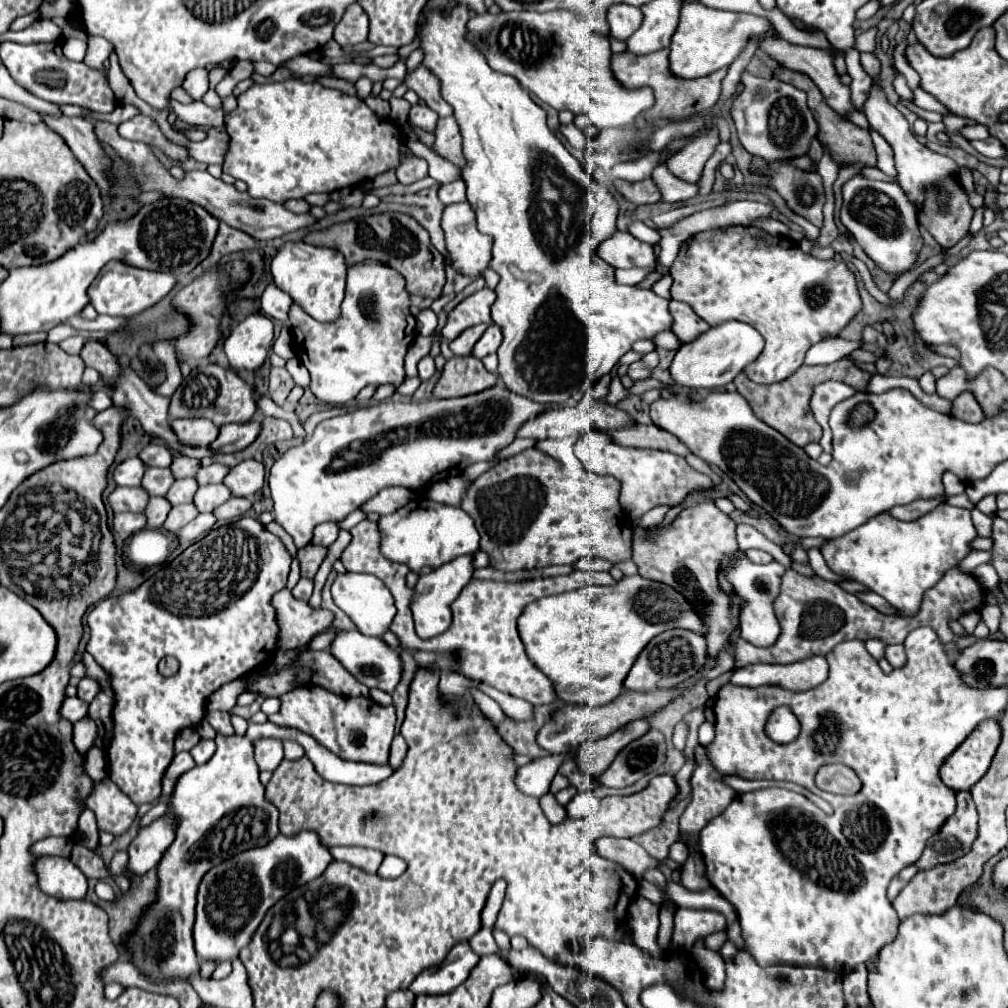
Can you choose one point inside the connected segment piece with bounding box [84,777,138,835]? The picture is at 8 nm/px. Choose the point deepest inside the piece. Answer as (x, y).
(115, 813)

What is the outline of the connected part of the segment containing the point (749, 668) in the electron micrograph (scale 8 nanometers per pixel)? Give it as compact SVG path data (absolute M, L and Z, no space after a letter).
M812 655L804 661L796 661L790 665L770 665L770 663L754 663L736 669L730 679L736 685L760 687L760 685L784 685L792 691L796 689L812 689L820 685L828 677L828 663L820 655Z

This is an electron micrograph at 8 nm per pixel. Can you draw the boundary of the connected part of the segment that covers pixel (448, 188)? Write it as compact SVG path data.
M458 179L458 181L452 181L452 183L440 185L440 187L438 187L438 199L440 199L444 205L464 201L464 199L466 199L466 185L464 185L464 181Z

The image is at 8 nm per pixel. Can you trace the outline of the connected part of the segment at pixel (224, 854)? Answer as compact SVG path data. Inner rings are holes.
M270 721L250 723L243 737L217 734L214 757L204 765L188 769L176 781L176 787L170 795L170 813L176 817L176 837L156 867L156 901L146 907L138 927L122 941L128 961L134 963L152 983L166 983L170 979L190 981L198 973L200 965L194 951L192 927L196 919L196 895L202 877L212 867L242 851L268 845L280 833L278 809L264 799L264 785L258 779L258 767L254 761L254 741L266 738L296 741L304 747L316 771L334 783L370 785L384 781L392 773L390 765L364 765L346 761L324 749L324 745L320 745L308 733L292 727L280 727Z

